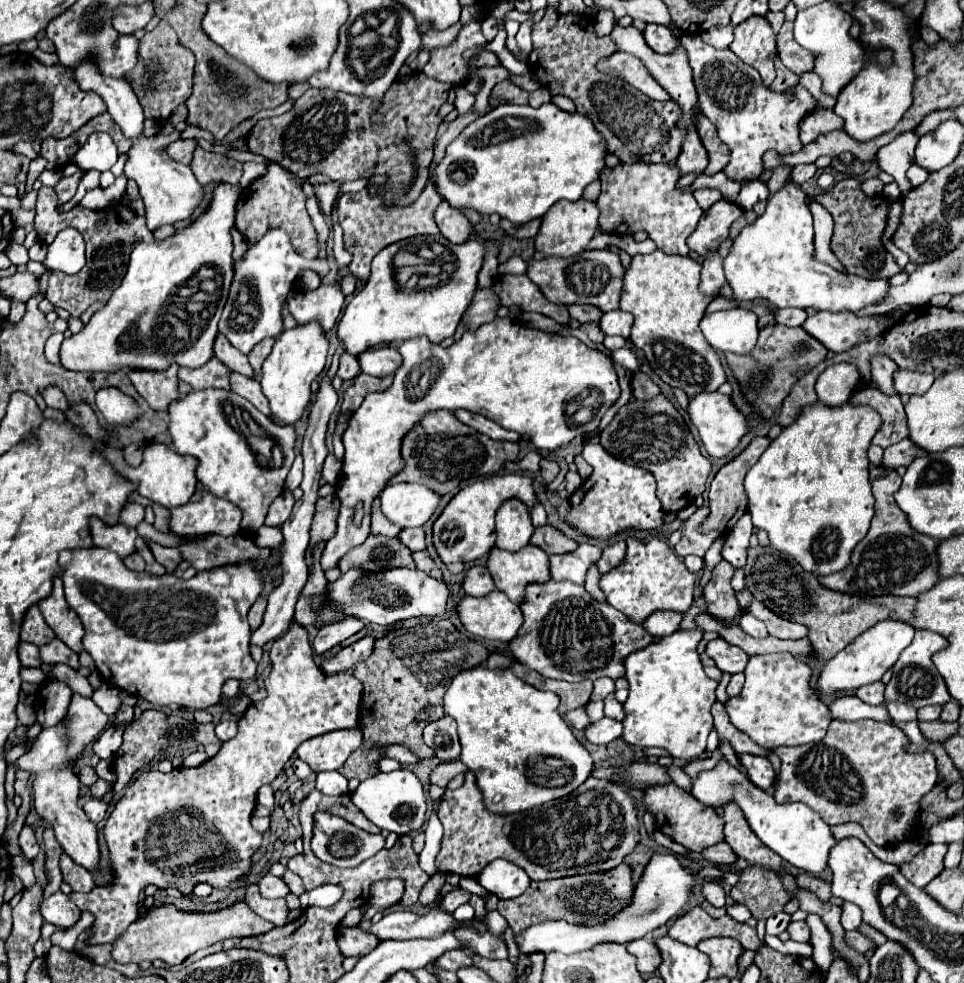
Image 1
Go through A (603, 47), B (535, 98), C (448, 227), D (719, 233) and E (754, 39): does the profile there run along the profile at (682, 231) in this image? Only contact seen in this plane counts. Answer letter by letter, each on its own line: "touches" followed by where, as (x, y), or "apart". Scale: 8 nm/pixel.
A: touches (645, 161)
B: apart
C: apart
D: touches (693, 231)
E: apart

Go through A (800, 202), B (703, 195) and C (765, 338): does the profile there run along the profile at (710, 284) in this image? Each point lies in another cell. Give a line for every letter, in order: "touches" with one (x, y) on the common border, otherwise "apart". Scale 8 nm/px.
A: touches (723, 270)
B: apart
C: apart

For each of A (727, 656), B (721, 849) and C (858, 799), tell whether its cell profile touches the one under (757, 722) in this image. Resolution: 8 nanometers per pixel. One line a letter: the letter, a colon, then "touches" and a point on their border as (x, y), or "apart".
A: touches (746, 664)
B: apart
C: touches (805, 743)

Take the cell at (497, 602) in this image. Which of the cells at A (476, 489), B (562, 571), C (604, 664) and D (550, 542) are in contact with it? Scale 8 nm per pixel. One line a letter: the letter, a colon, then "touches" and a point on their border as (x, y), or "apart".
A: apart
B: apart
C: touches (520, 626)
D: apart

